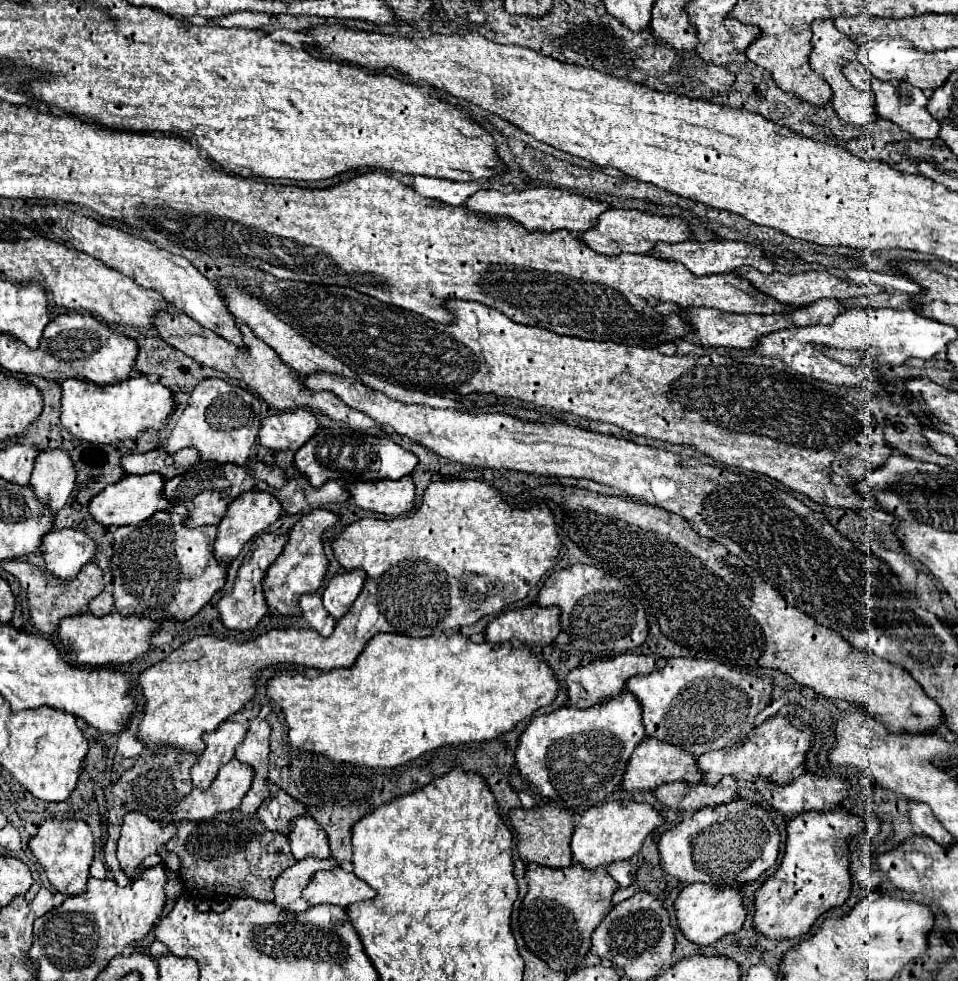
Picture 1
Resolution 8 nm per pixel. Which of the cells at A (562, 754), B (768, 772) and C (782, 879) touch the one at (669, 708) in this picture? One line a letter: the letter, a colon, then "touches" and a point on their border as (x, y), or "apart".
A: touches (640, 710)
B: touches (727, 747)
C: apart

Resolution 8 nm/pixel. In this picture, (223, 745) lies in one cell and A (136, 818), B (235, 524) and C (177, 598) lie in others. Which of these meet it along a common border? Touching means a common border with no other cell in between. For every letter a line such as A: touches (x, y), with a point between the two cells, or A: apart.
A: apart
B: apart
C: apart

